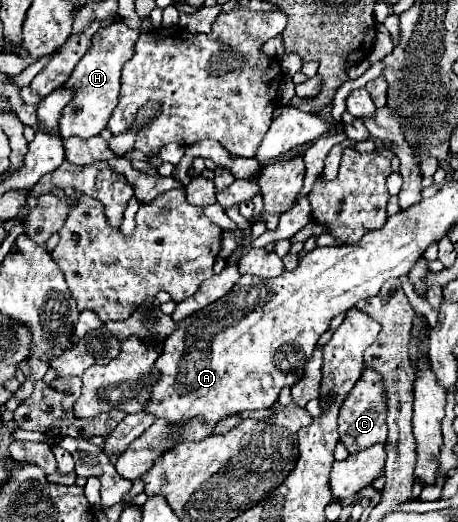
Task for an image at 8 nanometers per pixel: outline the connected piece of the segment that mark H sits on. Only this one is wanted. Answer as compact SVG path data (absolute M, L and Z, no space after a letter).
M115 21L113 27L105 27L99 31L99 35L95 35L89 51L77 63L77 67L73 69L73 73L67 81L67 85L75 87L77 93L75 93L75 99L63 109L63 117L59 121L63 141L67 141L71 137L89 139L93 135L99 135L107 127L107 121L109 121L111 111L115 109L117 97L119 97L121 69L123 69L123 63L127 59L131 59L137 37L139 37L139 33L129 29L123 21Z

